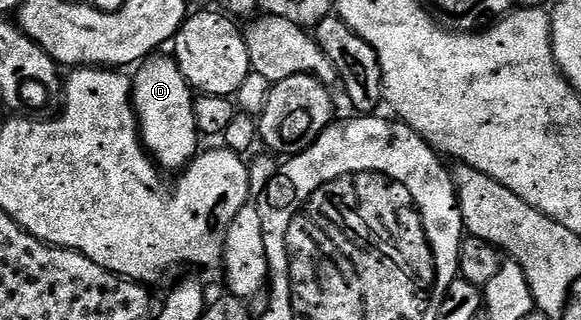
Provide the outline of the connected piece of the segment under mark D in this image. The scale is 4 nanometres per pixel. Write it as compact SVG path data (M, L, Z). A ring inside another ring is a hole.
M154 55L141 62L137 70L139 73L133 74L134 112L138 119L143 146L152 154L153 160L163 170L181 171L194 160L200 149L200 134L194 114L195 94L179 71L173 56L158 56L162 55Z

